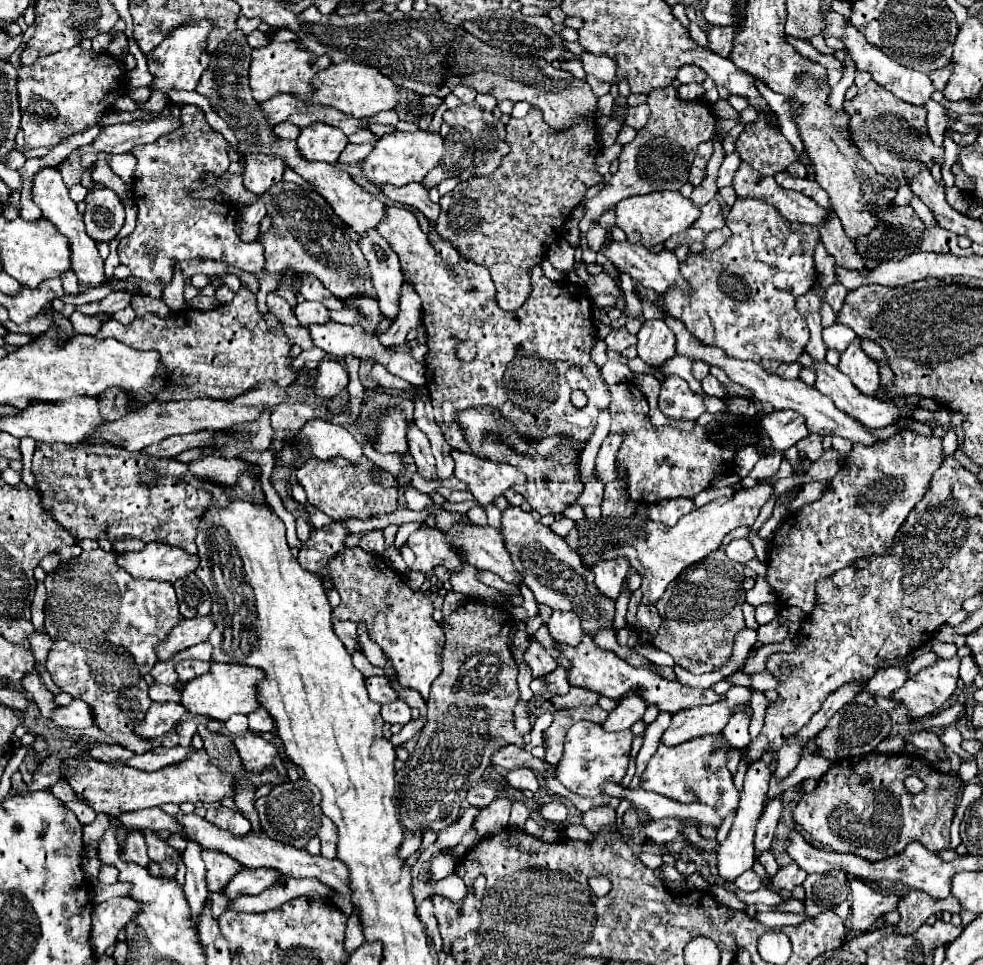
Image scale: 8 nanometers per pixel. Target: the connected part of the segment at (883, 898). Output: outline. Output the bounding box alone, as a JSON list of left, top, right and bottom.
[848,878,898,932]

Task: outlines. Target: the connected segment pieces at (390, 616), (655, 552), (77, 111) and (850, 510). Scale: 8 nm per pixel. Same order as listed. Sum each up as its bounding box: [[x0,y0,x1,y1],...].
[[328,546,444,698],[564,484,772,636],[18,46,126,148],[766,430,942,614]]

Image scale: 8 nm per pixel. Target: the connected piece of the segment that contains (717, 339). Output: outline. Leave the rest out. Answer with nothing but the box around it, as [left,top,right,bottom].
[658,198,820,372]

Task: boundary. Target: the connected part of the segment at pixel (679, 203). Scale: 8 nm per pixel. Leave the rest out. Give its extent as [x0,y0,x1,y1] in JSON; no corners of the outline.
[616,190,700,248]

